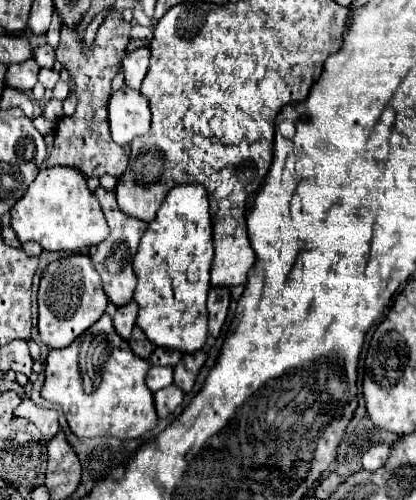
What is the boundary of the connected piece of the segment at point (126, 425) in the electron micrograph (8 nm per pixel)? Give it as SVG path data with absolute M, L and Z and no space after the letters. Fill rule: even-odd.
M103 315L73 345L49 351L41 397L63 409L71 433L79 439L137 439L157 425L153 393L145 385L147 371L147 361L131 353L129 343L115 333L111 317Z

